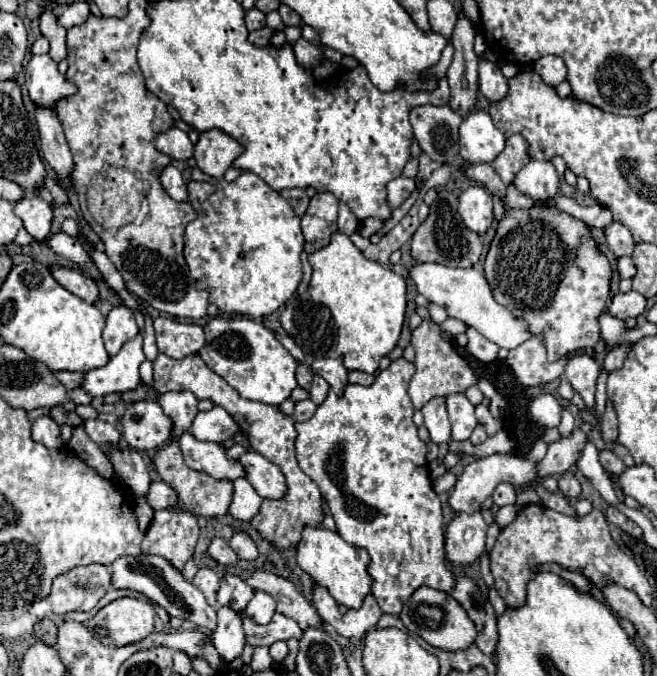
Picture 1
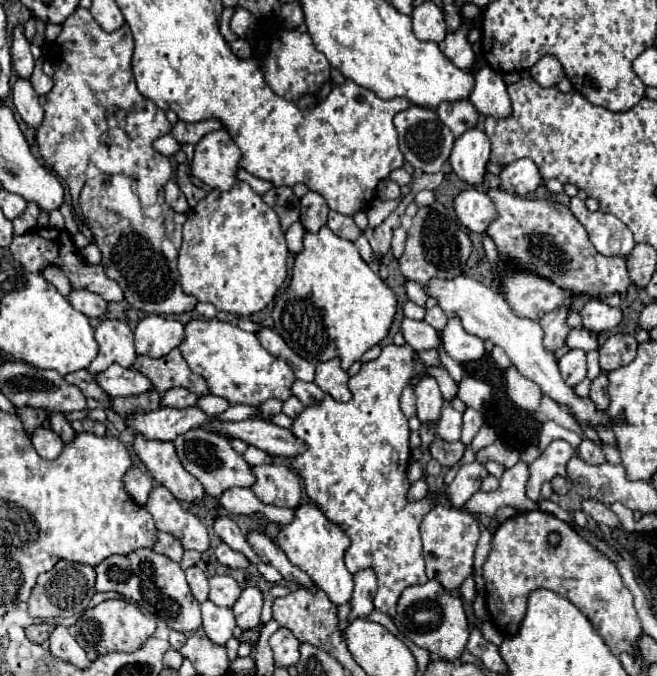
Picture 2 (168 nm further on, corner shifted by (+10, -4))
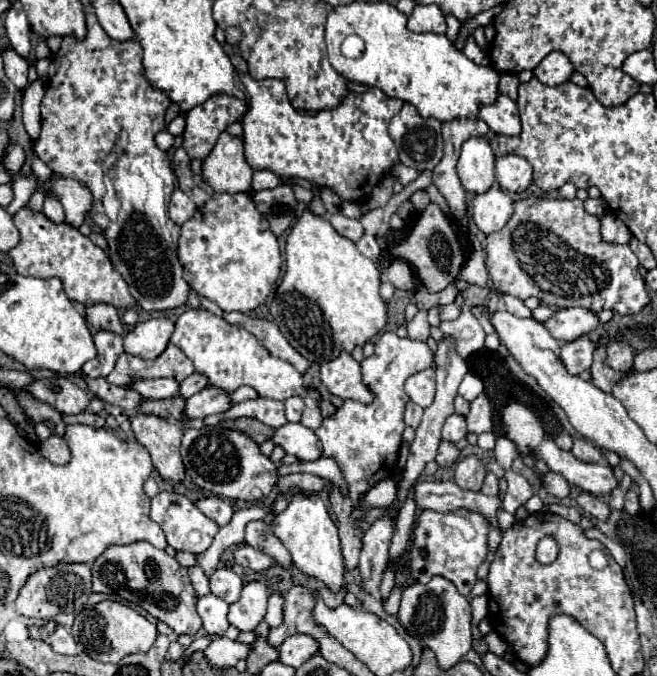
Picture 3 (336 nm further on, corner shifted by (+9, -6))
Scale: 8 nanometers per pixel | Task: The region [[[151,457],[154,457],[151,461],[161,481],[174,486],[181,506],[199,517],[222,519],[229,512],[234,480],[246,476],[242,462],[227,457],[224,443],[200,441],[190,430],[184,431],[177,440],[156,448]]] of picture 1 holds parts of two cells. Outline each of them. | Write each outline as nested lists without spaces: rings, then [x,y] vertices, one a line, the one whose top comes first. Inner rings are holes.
[[[187,430],[180,435],[177,443],[190,469],[230,482],[246,476],[242,462],[227,457],[227,449],[222,442],[200,441]]]
[[[177,440],[166,442],[166,444],[156,448],[155,452],[151,453],[151,457],[154,457],[154,459],[151,458],[151,461],[153,462],[155,471],[157,471],[159,477],[162,479],[161,481],[174,486],[180,498],[181,506],[185,510],[189,510],[195,516],[219,519],[222,519],[229,512],[234,492],[233,482],[214,479],[206,473],[190,469],[184,462]]]

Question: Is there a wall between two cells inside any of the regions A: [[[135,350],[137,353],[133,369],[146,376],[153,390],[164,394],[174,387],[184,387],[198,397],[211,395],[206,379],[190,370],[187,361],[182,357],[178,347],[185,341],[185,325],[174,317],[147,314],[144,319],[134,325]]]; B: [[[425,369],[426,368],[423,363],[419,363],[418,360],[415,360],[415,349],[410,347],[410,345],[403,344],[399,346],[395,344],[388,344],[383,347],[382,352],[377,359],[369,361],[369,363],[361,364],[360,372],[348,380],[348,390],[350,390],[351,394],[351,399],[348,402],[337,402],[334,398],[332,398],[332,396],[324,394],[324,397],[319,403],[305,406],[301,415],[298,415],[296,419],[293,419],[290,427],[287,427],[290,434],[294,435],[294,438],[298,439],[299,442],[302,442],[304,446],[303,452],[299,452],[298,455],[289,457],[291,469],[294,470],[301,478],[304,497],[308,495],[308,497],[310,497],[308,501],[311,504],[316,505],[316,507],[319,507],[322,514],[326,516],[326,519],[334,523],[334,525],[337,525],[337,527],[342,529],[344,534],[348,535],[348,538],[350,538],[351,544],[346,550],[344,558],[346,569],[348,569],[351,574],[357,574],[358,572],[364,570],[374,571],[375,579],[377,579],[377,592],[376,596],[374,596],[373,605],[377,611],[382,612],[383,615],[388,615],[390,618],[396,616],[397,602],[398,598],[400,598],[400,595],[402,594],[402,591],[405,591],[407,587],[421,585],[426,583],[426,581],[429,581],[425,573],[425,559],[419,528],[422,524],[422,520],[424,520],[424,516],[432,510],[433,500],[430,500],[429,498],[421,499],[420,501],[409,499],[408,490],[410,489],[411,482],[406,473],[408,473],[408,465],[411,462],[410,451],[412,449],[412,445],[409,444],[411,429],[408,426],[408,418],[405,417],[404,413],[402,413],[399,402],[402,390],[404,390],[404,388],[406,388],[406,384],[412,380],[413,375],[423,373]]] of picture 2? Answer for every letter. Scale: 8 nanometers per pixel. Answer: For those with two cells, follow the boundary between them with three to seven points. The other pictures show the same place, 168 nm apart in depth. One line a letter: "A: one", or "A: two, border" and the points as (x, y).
A: two, border (176, 348), (158, 358), (144, 354), (137, 355)
B: one

